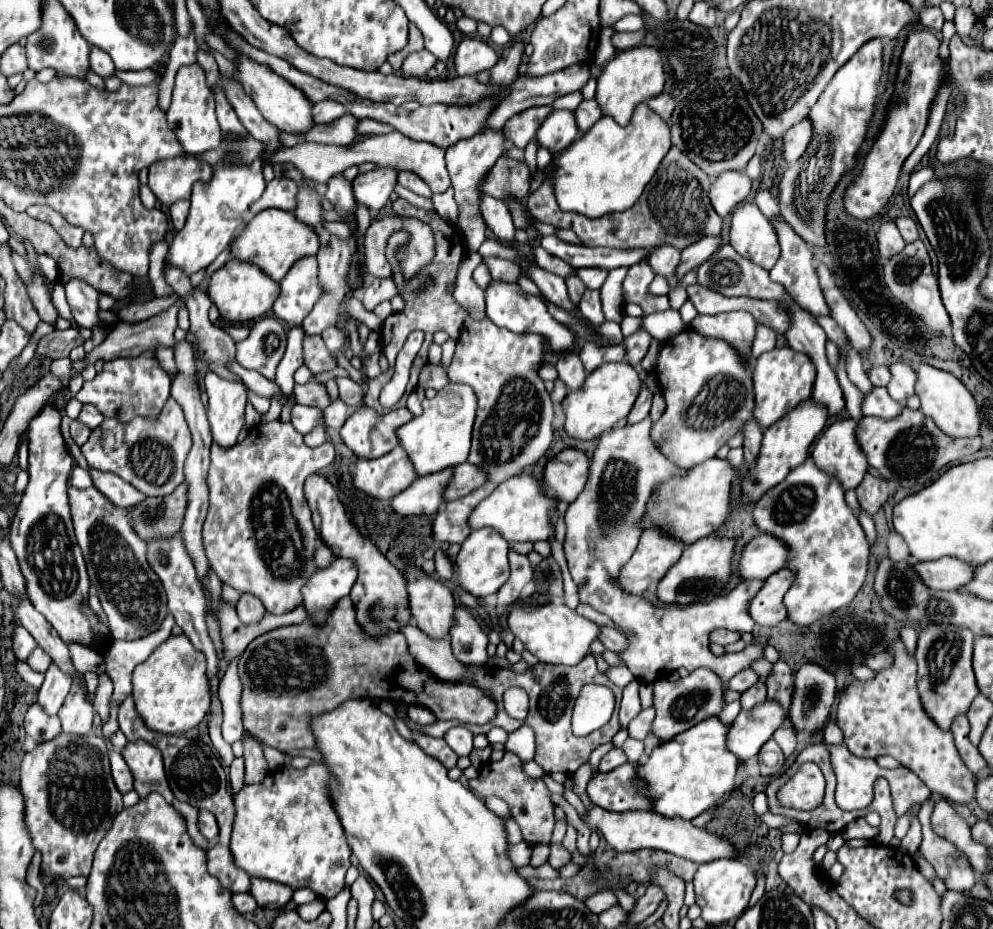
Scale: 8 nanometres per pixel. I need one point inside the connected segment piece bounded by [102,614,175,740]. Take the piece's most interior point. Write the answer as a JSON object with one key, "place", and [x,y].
{"place":[122,657]}

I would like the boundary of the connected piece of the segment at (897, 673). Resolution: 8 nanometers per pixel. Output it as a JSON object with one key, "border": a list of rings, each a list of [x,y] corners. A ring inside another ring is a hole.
{"border":[[[898,638],[892,648],[896,654],[896,662],[892,668],[882,670],[876,674],[874,680],[862,682],[862,680],[854,680],[844,694],[840,696],[840,704],[838,704],[838,712],[836,712],[836,724],[840,726],[840,730],[844,732],[844,742],[848,746],[848,750],[854,756],[862,756],[862,758],[876,758],[876,756],[894,756],[902,766],[910,768],[914,774],[920,776],[920,780],[934,792],[944,796],[946,800],[950,800],[952,804],[962,804],[968,806],[976,800],[976,778],[974,774],[962,764],[962,758],[958,756],[958,750],[954,746],[952,740],[952,732],[940,730],[924,712],[920,698],[918,698],[918,690],[916,690],[916,660],[914,656],[908,656],[904,650],[902,640]]]}

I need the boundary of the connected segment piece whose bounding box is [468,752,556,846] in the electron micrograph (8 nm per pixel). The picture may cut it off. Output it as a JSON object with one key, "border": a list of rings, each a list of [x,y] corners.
{"border":[[[506,752],[500,762],[484,764],[478,772],[480,772],[478,778],[468,782],[470,790],[482,800],[486,800],[488,796],[502,798],[508,804],[516,824],[520,826],[524,842],[528,842],[532,846],[536,846],[536,844],[550,844],[550,836],[552,836],[552,828],[554,828],[556,818],[554,818],[552,802],[550,802],[550,790],[546,788],[546,784],[542,780],[538,780],[538,778],[526,776],[522,772],[520,758],[516,754],[512,754],[512,752]]]}

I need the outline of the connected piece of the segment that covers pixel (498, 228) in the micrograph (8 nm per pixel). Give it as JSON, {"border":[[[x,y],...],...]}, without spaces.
{"border":[[[488,194],[480,200],[480,212],[486,226],[494,232],[494,236],[502,242],[514,242],[514,222],[510,220],[510,210],[504,200],[496,200]]]}

